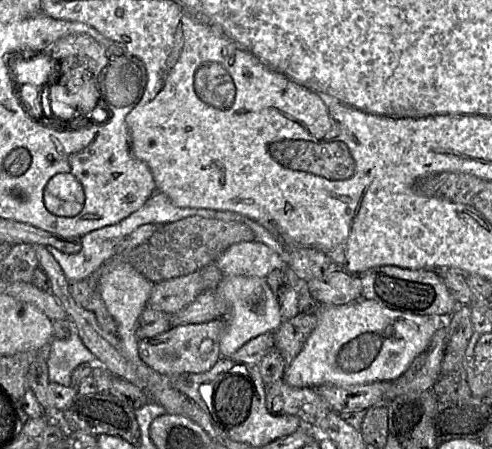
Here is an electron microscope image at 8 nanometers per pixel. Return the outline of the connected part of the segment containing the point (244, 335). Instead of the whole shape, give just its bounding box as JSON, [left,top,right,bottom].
[216,276,283,358]

